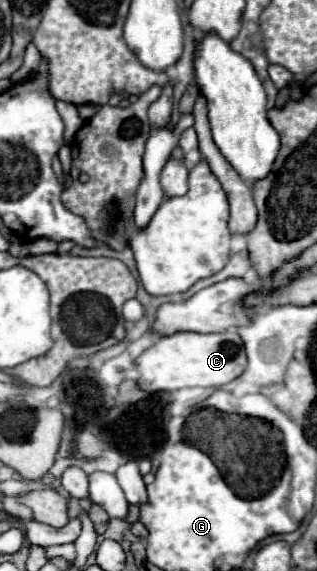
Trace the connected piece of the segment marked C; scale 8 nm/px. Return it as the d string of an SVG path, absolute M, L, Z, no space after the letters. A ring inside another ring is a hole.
M236 329L208 335L178 331L174 335L160 337L134 361L134 365L138 371L136 385L148 393L176 391L182 387L222 387L244 371L246 353Z

